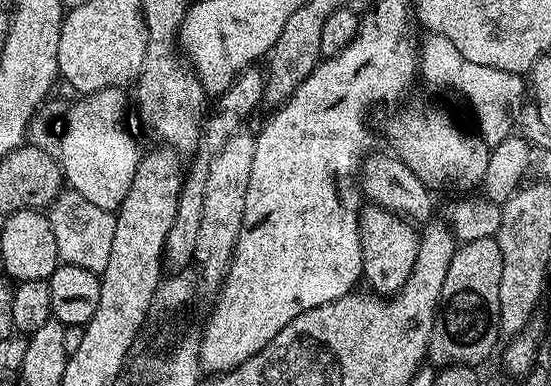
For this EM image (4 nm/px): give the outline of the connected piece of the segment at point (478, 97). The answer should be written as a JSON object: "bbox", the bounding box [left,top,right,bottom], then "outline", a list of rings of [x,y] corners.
{"bbox":[417,35,525,146],"outline":[[[428,35],[417,52],[418,67],[427,81],[439,86],[451,86],[461,92],[470,102],[477,118],[478,133],[490,146],[503,142],[512,135],[515,128],[517,107],[525,93],[525,80],[522,75],[507,72],[505,69],[490,68],[472,63],[467,56],[460,55],[459,48],[446,37]]]}

